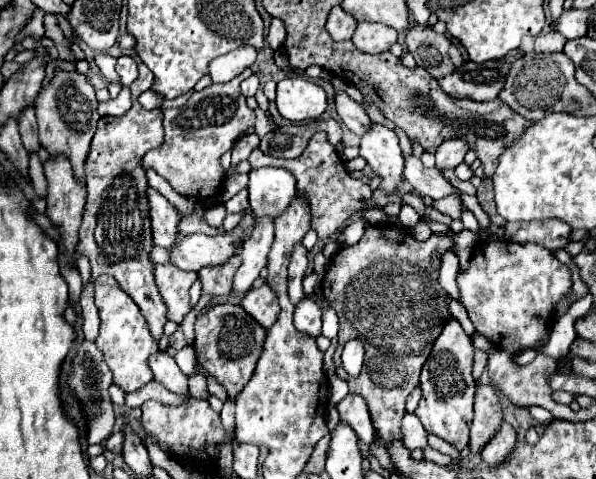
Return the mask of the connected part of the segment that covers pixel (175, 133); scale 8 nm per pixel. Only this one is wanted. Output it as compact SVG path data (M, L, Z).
M251 68L243 70L237 78L225 84L211 84L201 92L193 92L181 108L165 108L163 112L163 126L165 126L165 140L159 148L149 150L141 166L145 170L155 170L163 176L173 190L189 198L211 198L215 196L223 184L223 168L219 158L229 152L239 134L247 128L255 126L255 112L245 104L245 96L239 90L241 80L249 78L253 72Z

